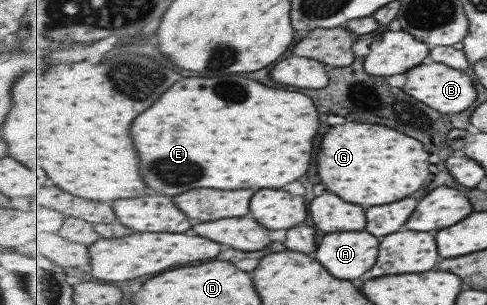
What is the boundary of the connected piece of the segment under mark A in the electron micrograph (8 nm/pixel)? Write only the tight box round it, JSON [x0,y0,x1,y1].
[316,232,380,280]

